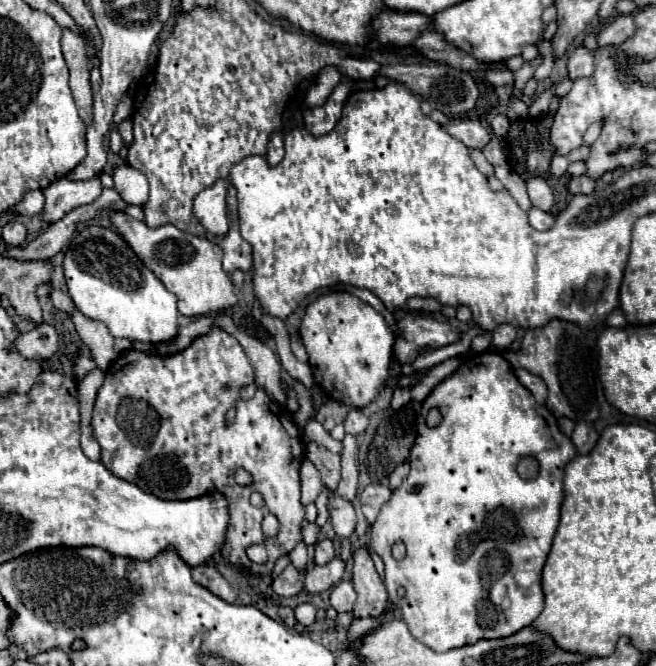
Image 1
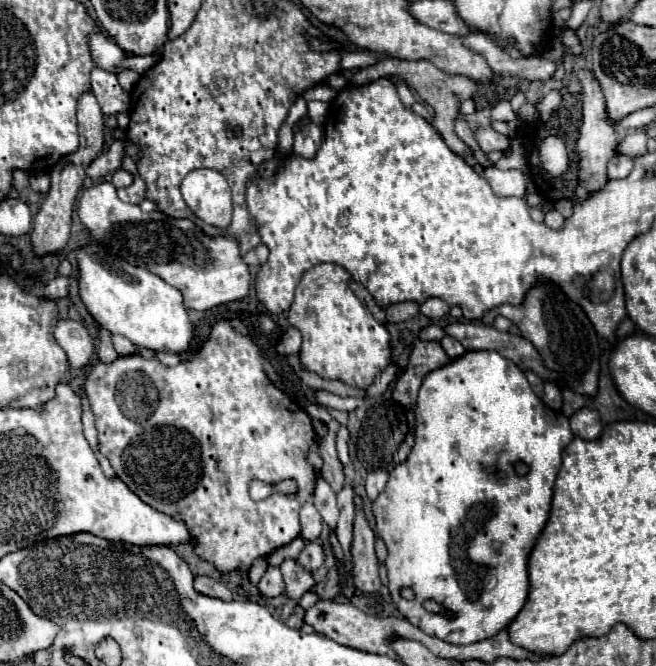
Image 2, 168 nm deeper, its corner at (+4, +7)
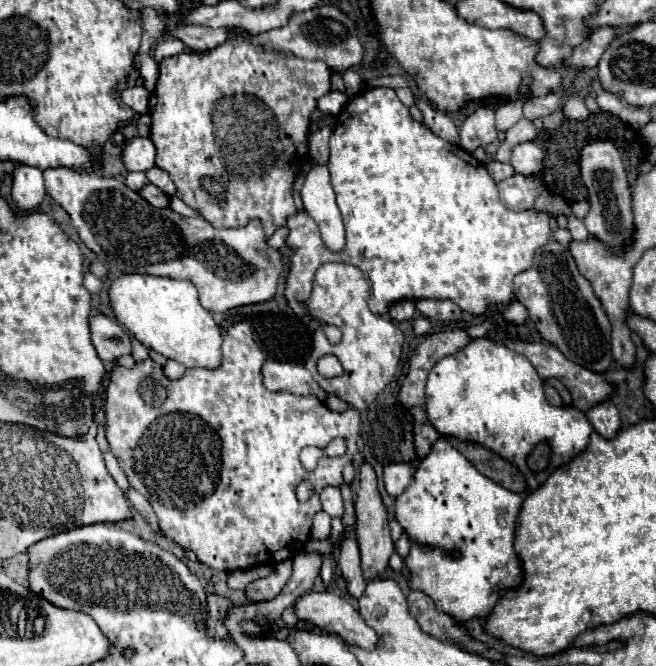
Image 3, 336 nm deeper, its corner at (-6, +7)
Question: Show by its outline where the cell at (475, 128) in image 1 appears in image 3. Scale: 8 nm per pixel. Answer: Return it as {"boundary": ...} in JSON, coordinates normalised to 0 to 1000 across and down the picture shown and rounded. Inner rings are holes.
{"boundary":[[[796,213],[780,225],[780,252],[790,261],[826,264],[829,255],[829,225],[814,213]]]}

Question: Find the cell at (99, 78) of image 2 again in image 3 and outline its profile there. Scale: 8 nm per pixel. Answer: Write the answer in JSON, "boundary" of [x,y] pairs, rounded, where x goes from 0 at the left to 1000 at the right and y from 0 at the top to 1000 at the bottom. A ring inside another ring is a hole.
{"boundary":[[[201,129],[201,132],[192,132],[186,138],[186,153],[198,162],[204,162],[210,171],[223,171],[226,168],[226,147],[229,147],[229,138],[216,129]]]}

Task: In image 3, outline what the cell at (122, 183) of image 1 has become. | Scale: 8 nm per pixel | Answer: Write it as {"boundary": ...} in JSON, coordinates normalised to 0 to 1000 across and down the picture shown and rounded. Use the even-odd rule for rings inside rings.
{"boundary":[[[198,258],[192,264],[192,279],[201,282],[201,285],[207,285],[207,288],[213,288],[223,276],[226,276],[226,267],[223,267],[220,258]]]}

